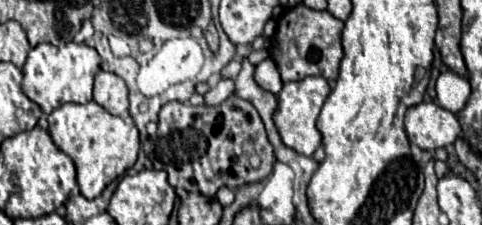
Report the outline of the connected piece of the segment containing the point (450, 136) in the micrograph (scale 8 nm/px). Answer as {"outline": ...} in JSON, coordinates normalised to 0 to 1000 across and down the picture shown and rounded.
{"outline":[[[871,453],[855,471],[842,498],[838,560],[846,622],[892,676],[938,649],[959,587],[946,507],[913,480],[905,453]]]}

